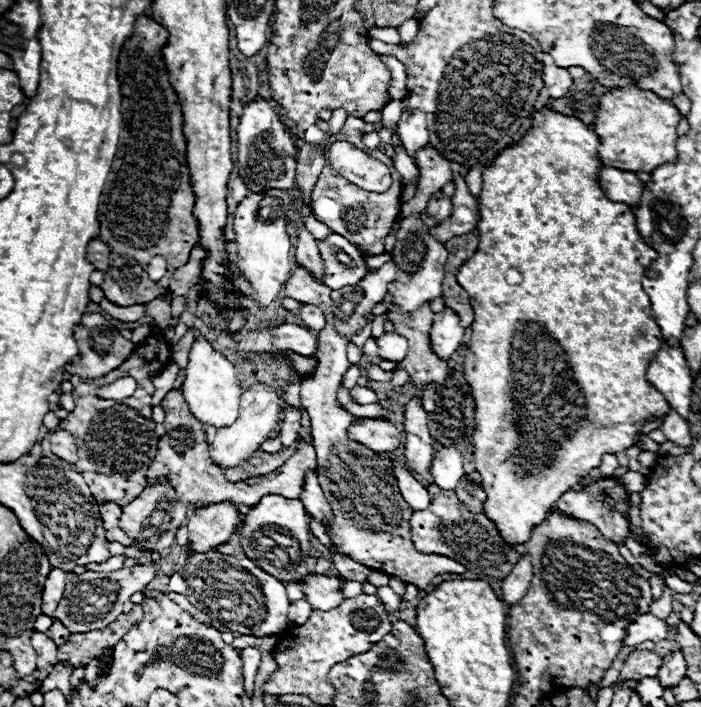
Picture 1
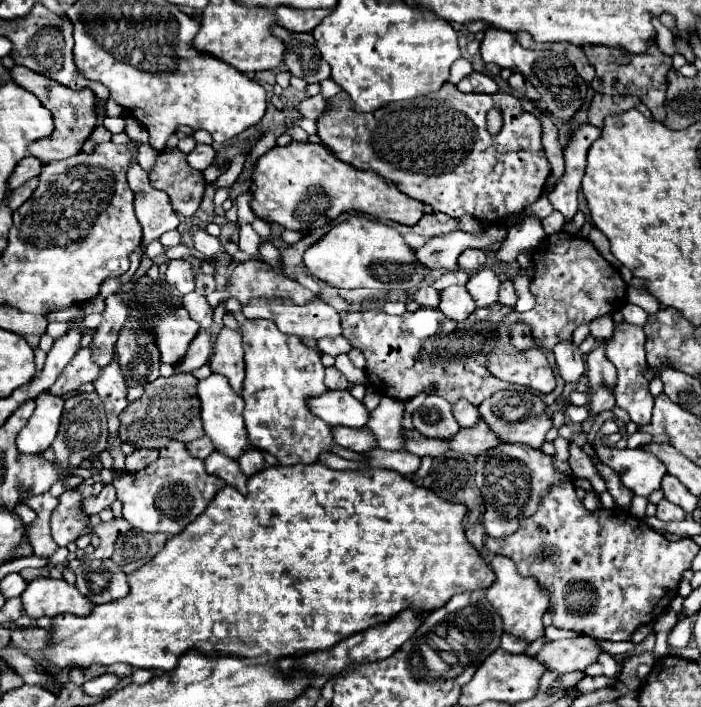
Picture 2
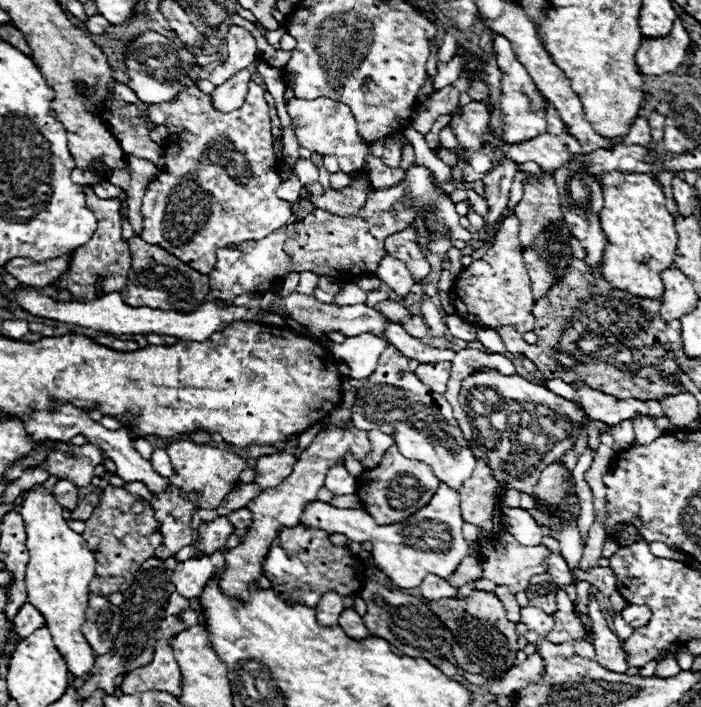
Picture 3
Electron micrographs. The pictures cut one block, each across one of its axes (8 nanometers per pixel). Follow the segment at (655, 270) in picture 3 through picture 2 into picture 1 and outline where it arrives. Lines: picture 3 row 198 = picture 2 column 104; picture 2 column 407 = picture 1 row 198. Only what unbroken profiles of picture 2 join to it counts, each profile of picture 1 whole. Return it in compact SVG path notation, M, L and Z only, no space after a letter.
M550 108L538 110L532 116L532 126L524 134L524 138L514 146L506 146L504 152L500 152L494 162L484 168L484 186L482 194L478 196L480 220L476 226L480 246L476 254L468 262L464 262L456 272L456 280L470 296L470 304L476 314L472 322L472 332L480 332L472 334L468 342L464 378L470 384L476 402L476 428L472 434L472 444L474 464L482 476L482 488L488 496L484 502L484 514L492 518L492 522L496 522L500 534L504 534L504 538L508 538L512 546L524 544L524 540L530 538L530 528L544 520L556 498L560 498L560 494L568 492L570 486L578 484L584 476L588 476L592 468L600 466L600 458L604 454L616 454L630 448L636 442L636 436L640 434L646 420L666 416L670 412L666 398L646 380L646 370L662 346L662 332L654 316L650 314L650 298L640 282L644 270L650 266L652 260L656 260L656 252L642 240L636 228L636 216L632 206L612 202L600 188L598 172L602 162L596 152L598 142L600 140L596 138L596 132L590 130L580 118L564 116Z

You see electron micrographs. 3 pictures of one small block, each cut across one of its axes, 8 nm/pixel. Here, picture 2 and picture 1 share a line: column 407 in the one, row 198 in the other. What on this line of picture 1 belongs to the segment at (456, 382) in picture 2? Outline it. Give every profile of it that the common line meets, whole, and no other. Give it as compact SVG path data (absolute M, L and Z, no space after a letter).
M348 116L342 130L334 136L328 138L328 142L336 142L336 140L346 140L346 142L352 142L356 148L360 148L362 152L370 154L372 158L384 162L388 168L390 168L390 174L392 174L392 186L382 192L382 194L372 194L368 190L362 190L358 188L356 184L344 180L329 163L326 162L322 174L318 176L318 182L314 184L314 192L312 192L312 212L316 216L316 220L324 222L330 230L334 230L336 234L344 236L346 240L350 240L352 244L358 246L358 250L362 250L362 254L366 256L378 256L384 252L384 238L388 236L392 224L398 220L398 214L400 214L400 194L402 194L402 180L400 180L400 174L396 172L392 160L380 152L378 148L376 150L370 150L364 146L362 142L362 128L364 122L362 118L352 118Z

